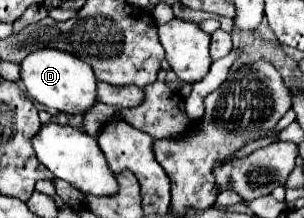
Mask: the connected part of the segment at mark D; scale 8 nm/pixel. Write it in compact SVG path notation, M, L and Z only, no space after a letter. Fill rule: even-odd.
M36 50L22 60L22 82L40 104L64 114L86 114L96 104L96 78L90 64L62 50Z

